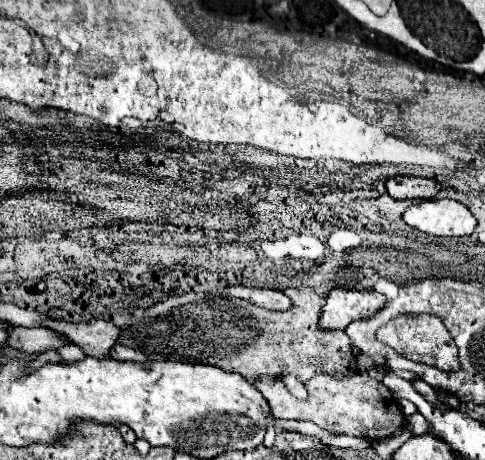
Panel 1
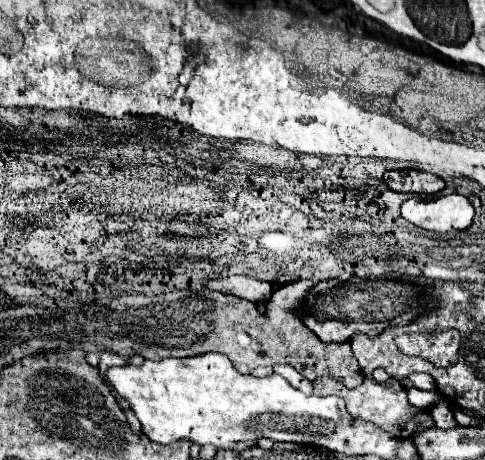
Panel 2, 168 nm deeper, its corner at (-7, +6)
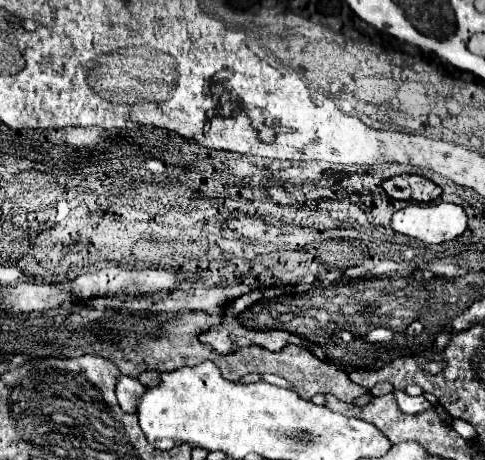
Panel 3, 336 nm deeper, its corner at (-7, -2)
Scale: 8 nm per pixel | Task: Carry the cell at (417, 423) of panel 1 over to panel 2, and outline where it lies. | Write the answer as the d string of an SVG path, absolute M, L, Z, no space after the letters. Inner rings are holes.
M441 400L439 404L435 404L435 406L429 410L429 414L431 414L431 418L433 418L433 422L435 422L437 428L457 426L457 422L455 422L455 418L453 418L453 410L451 410L451 406L449 406L445 400Z

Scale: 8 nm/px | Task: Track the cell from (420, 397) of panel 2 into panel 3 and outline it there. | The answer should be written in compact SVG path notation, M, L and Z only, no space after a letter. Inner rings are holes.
M393 390L393 396L395 396L395 400L397 400L399 410L405 412L405 414L419 414L419 412L425 412L425 410L433 408L433 406L425 400L425 396L409 396L409 394L405 394L403 390Z

